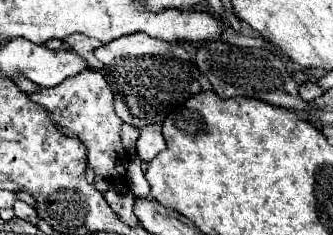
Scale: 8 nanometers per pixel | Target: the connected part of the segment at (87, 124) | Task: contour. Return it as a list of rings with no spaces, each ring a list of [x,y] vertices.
[[[83,70],[67,78],[63,84],[59,84],[57,90],[39,88],[35,94],[29,94],[29,98],[45,106],[53,116],[53,122],[73,132],[87,146],[87,160],[95,174],[107,180],[121,180],[125,176],[129,166],[129,156],[119,138],[119,128],[123,120],[113,110],[113,94],[101,72]]]

